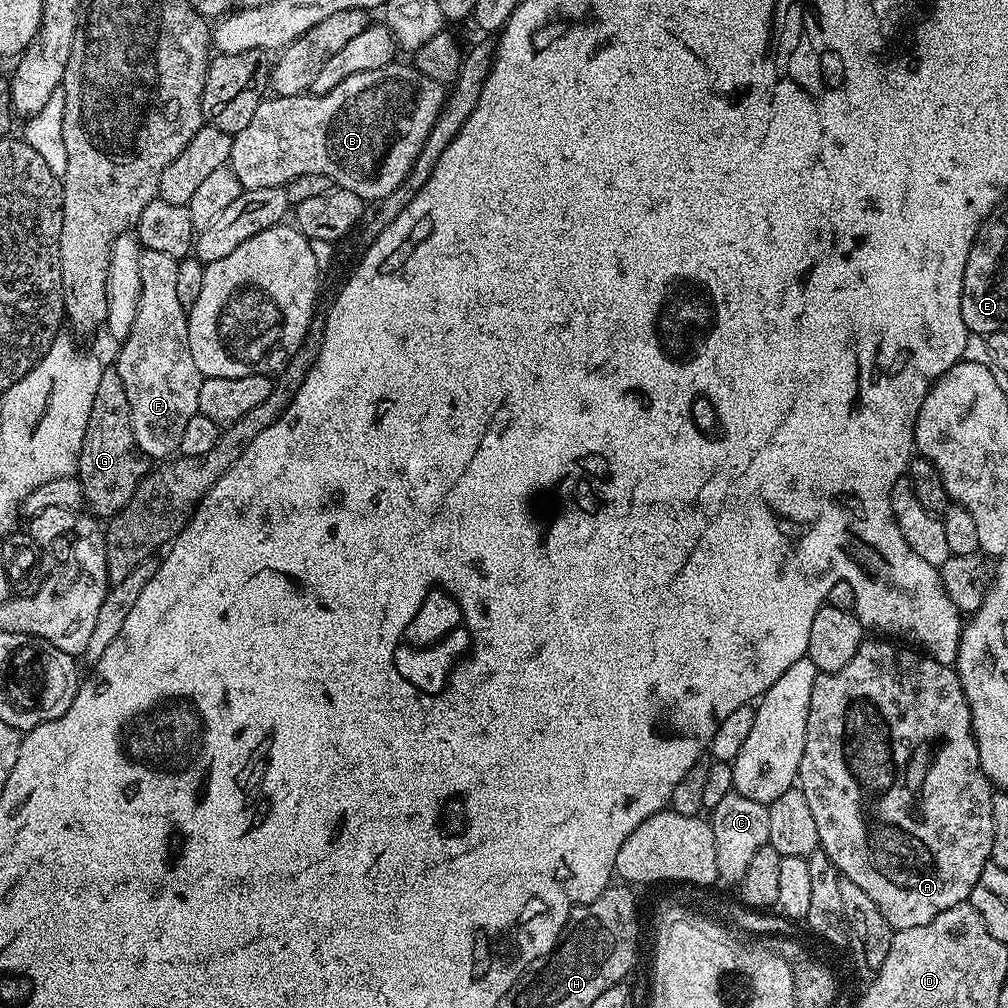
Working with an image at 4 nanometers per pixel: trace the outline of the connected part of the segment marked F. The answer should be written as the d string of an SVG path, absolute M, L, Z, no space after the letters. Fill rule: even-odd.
M143 249L138 262L138 274L142 274L142 294L138 298L138 318L130 334L119 345L114 367L122 386L126 388L126 398L130 401L130 426L134 430L134 442L145 457L153 456L156 462L164 462L175 457L180 451L182 434L190 418L200 411L198 390L202 379L198 366L194 366L194 354L190 354L188 337L188 313L178 302L178 261L170 254L161 254L158 250Z

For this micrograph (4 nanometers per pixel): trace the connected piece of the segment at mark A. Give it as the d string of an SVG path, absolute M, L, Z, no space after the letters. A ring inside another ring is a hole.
M865 638L858 646L858 654L854 654L854 658L850 658L850 662L842 666L842 670L817 675L814 690L810 690L810 714L806 718L806 746L802 750L798 786L802 794L806 794L814 826L818 826L819 851L828 855L843 879L866 890L866 894L870 894L874 901L874 906L882 910L882 918L886 918L892 929L899 930L910 926L926 926L926 922L942 914L942 910L950 910L950 906L958 906L971 897L974 882L978 882L982 870L992 858L994 785L980 765L976 735L972 733L972 715L955 667L938 662L911 647L901 646L891 639L879 639Z

